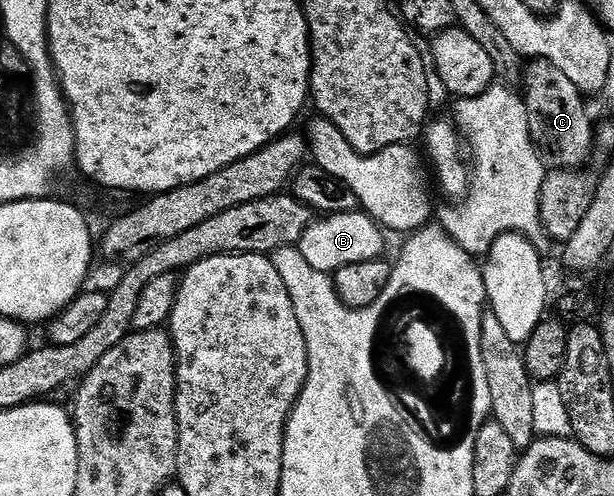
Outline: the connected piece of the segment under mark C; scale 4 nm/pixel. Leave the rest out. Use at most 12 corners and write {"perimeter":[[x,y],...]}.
{"perimeter":[[549,62],[522,70],[532,140],[545,167],[594,154],[585,95]]}

